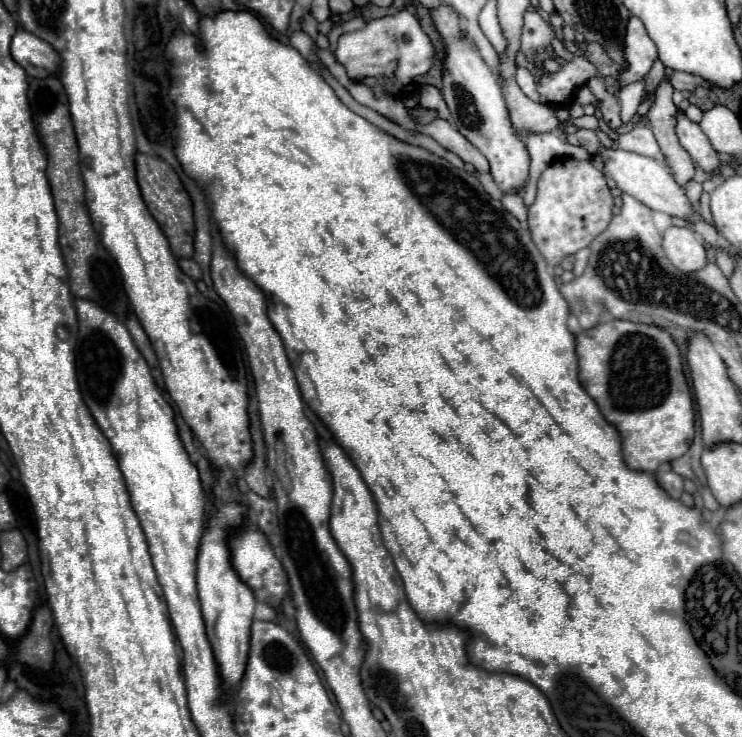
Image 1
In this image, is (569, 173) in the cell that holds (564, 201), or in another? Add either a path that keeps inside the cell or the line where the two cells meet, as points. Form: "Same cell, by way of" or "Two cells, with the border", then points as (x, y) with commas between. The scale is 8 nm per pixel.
Same cell, by way of (563, 198)

